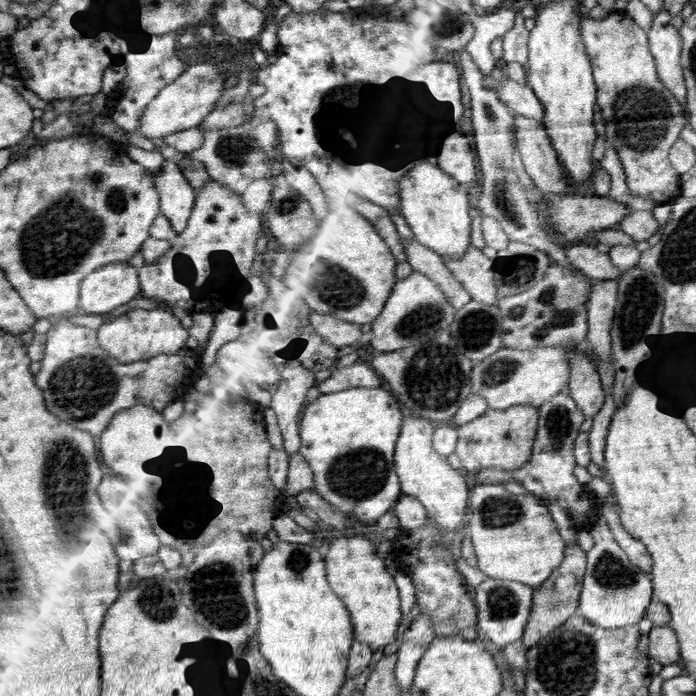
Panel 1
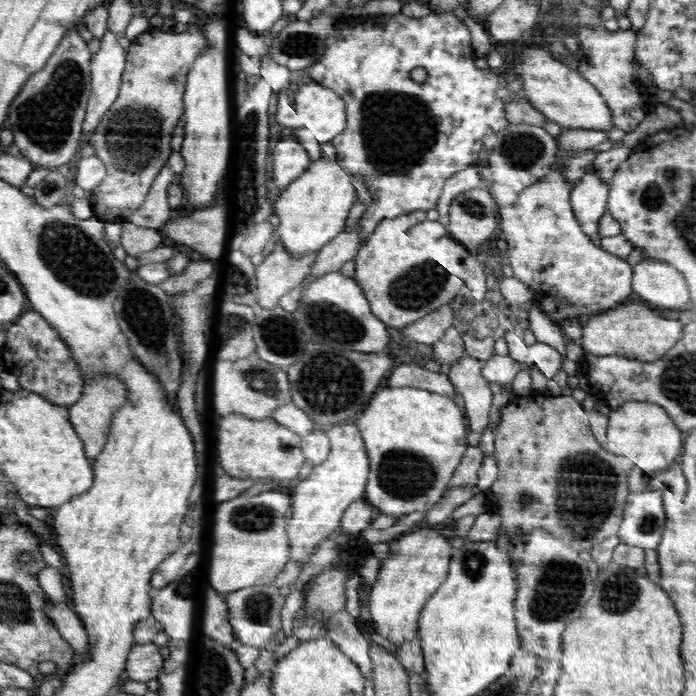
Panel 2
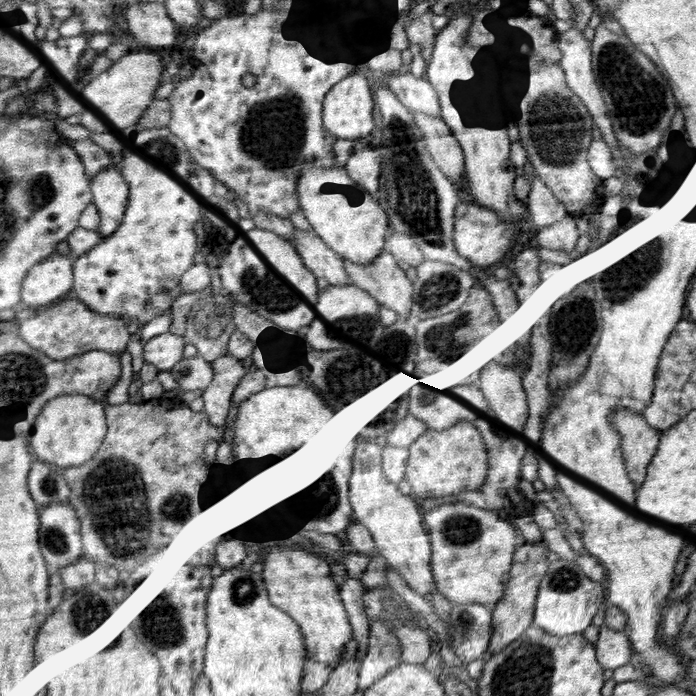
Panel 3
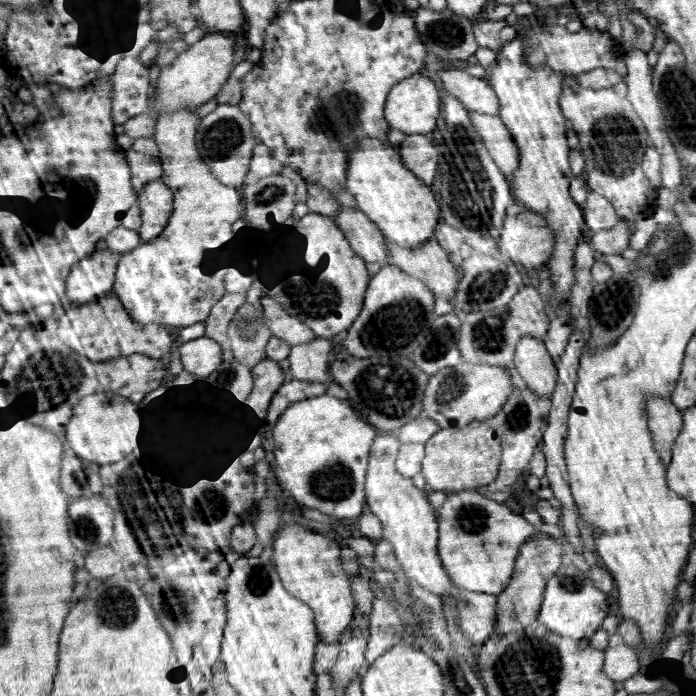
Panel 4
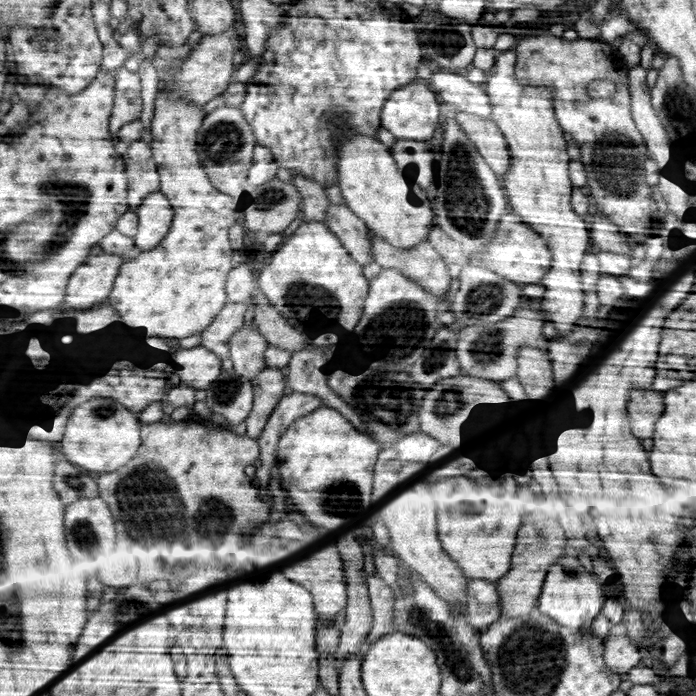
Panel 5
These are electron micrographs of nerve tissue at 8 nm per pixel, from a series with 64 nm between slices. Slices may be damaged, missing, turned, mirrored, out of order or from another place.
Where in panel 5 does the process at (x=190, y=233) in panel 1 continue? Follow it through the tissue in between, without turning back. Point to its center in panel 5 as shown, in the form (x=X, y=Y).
(x=175, y=292)

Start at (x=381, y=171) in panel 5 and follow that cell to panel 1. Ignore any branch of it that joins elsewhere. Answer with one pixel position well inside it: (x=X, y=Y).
(x=435, y=204)

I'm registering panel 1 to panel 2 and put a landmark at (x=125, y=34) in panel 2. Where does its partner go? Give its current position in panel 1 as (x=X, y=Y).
(x=647, y=18)

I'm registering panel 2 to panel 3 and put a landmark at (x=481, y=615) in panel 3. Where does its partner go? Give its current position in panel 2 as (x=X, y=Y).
(x=235, y=599)

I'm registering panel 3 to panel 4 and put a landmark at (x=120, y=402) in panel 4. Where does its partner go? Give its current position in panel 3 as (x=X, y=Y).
(x=83, y=401)

